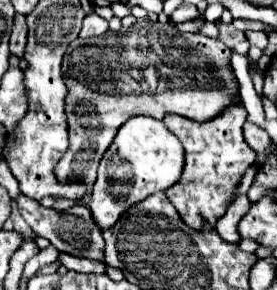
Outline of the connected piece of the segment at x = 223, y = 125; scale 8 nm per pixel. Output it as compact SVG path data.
M241 102L229 106L221 116L203 124L171 114L163 120L169 132L173 132L185 148L185 168L181 180L167 190L167 198L177 208L181 220L193 230L203 230L205 222L215 228L217 220L227 212L227 206L233 202L235 190L241 184L245 170L255 162L257 154L243 138L245 120L247 112Z

